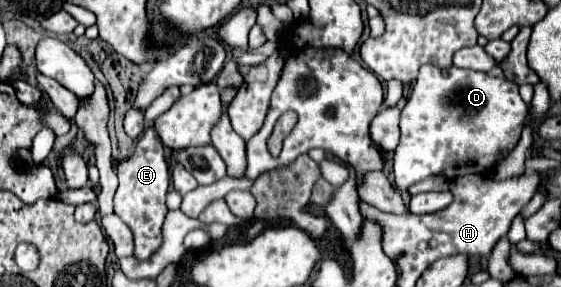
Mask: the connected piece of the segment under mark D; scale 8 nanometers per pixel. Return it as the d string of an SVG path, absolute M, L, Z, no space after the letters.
M422 66L418 80L412 88L408 104L402 108L400 118L400 144L394 152L394 182L398 190L406 190L408 186L426 180L430 176L442 176L446 180L454 180L468 174L488 176L494 168L508 156L522 132L522 124L528 116L528 106L518 94L518 86L502 76L490 76L484 72L462 70L450 66L446 70L436 66Z

